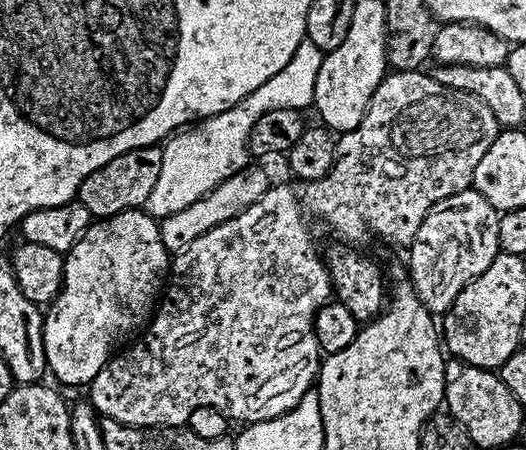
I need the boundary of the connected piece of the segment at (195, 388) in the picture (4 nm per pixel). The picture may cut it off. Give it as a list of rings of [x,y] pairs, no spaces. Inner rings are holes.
[[[271,185],[255,203],[248,205],[248,209],[208,229],[203,235],[196,237],[196,241],[192,241],[183,251],[173,256],[168,282],[161,292],[156,314],[148,323],[150,331],[143,330],[129,344],[131,347],[123,355],[115,354],[104,365],[104,369],[96,373],[96,377],[88,385],[88,401],[99,416],[133,427],[180,427],[189,424],[192,409],[201,407],[215,407],[231,420],[243,419],[241,422],[246,425],[280,417],[294,408],[300,397],[304,397],[304,393],[315,386],[320,366],[320,348],[314,332],[314,314],[328,302],[331,295],[330,274],[320,251],[314,248],[314,239],[310,236],[310,227],[306,224],[305,217],[302,216],[302,203],[298,200],[297,193],[290,187]]]

